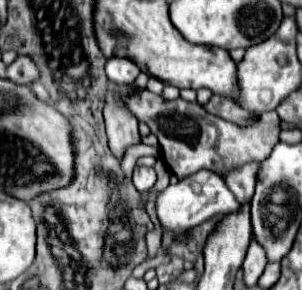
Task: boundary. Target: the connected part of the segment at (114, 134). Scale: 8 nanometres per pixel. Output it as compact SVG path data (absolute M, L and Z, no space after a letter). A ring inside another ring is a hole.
M109 84L107 104L105 104L105 110L103 110L109 148L111 148L111 152L117 160L123 160L125 150L129 146L141 142L135 118L131 118L131 114L127 114L127 110L123 110L123 106L119 106L119 102L115 102L117 94L127 94L127 90L129 90L127 86Z

